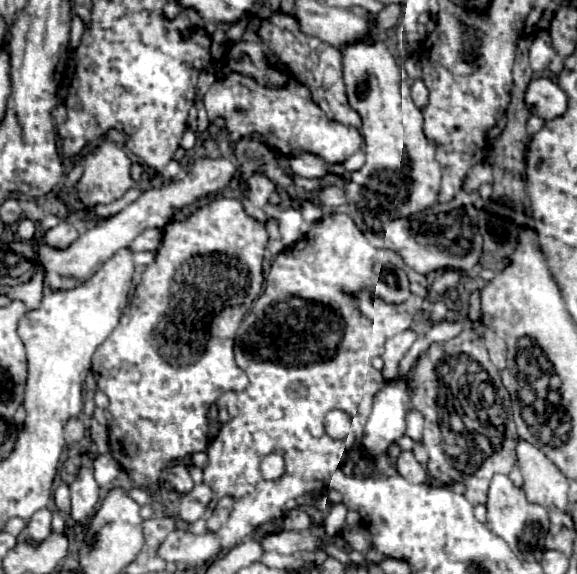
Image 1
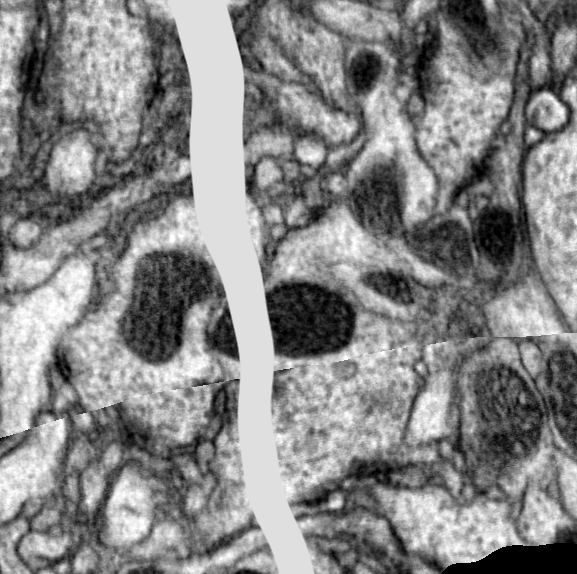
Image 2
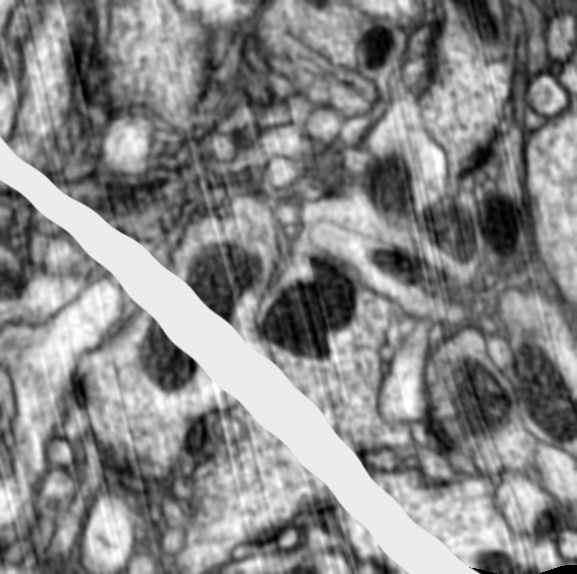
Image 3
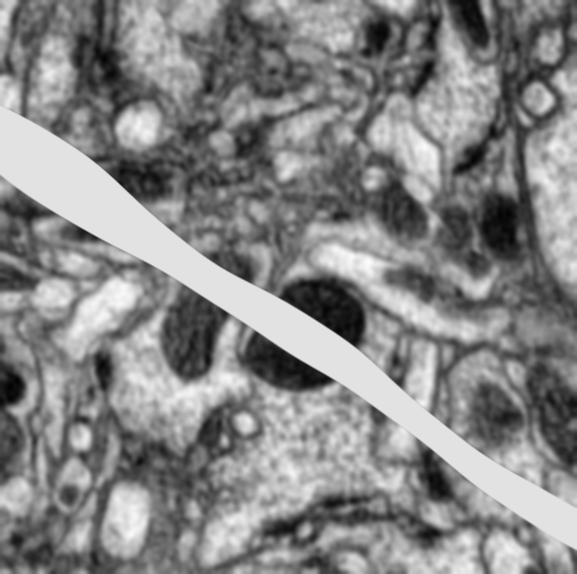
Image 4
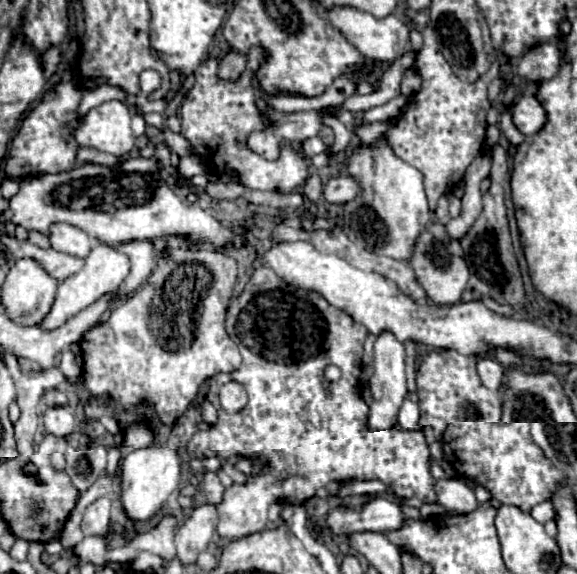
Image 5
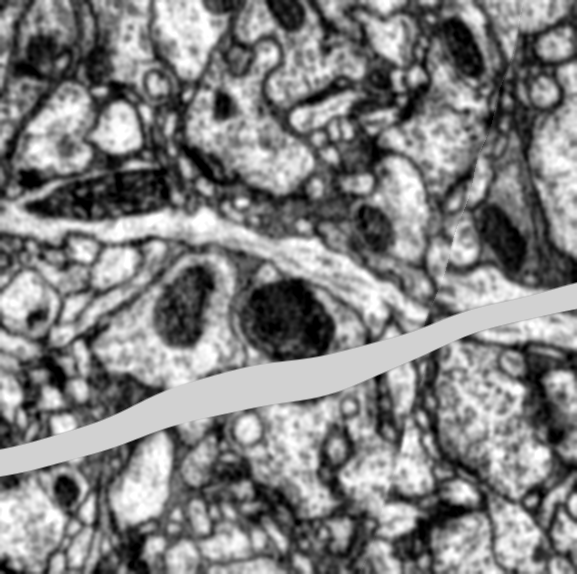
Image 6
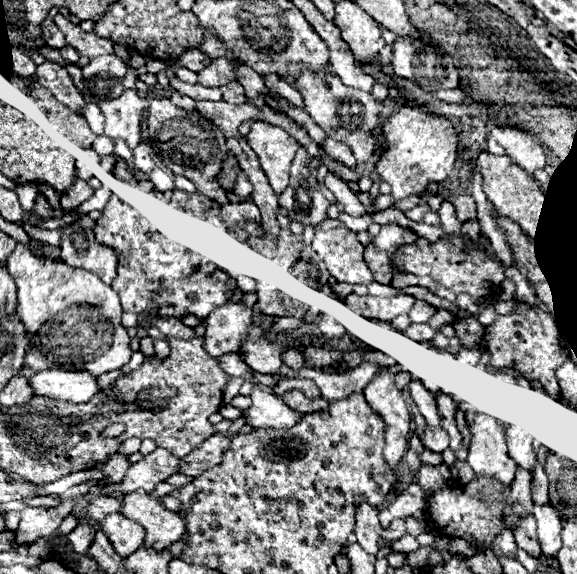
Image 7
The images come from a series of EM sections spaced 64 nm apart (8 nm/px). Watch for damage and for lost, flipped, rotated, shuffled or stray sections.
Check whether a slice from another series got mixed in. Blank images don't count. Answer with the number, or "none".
7

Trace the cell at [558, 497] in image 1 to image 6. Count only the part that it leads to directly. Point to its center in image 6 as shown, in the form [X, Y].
[568, 539]

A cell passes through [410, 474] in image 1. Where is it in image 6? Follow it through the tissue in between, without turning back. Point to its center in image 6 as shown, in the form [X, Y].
[463, 495]

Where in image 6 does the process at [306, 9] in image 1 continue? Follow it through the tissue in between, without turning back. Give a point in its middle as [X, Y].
[393, 41]

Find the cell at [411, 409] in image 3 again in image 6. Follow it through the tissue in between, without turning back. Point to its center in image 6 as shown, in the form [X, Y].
[401, 375]

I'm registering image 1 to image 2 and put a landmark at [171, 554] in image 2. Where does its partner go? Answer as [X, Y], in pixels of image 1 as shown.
[165, 566]

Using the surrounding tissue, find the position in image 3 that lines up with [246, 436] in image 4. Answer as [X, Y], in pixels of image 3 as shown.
[231, 442]

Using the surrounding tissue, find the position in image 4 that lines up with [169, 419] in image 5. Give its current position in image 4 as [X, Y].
[183, 444]

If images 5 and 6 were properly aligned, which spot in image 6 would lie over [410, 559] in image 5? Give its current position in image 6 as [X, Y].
[405, 561]

